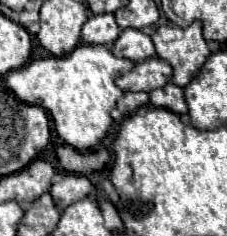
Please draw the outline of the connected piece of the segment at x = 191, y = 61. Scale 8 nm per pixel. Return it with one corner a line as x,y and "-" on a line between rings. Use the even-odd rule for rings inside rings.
195,21
187,29
177,25
163,25
153,35
157,57
173,67
171,81
177,87
185,87
209,57
207,43
201,35
201,23

